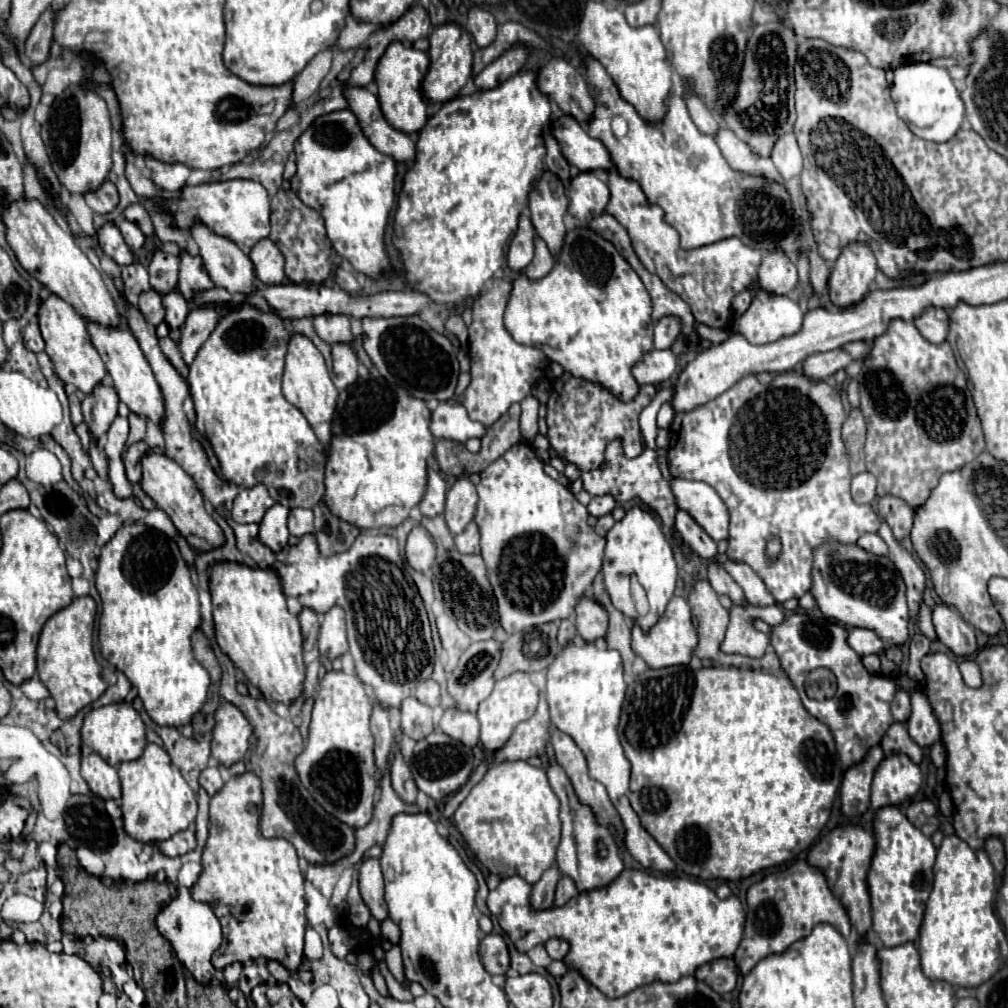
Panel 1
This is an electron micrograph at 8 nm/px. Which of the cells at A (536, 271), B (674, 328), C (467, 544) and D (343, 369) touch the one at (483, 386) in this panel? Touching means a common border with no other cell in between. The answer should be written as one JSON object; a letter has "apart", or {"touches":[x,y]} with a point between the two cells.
{"A":"apart","B":"apart","C":"apart","D":"apart"}

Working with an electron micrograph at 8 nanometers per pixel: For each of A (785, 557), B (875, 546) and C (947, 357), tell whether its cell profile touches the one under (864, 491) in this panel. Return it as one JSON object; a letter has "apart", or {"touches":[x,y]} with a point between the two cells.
{"A":{"touches":[854,498]},"B":"apart","C":{"touches":[875,480]}}

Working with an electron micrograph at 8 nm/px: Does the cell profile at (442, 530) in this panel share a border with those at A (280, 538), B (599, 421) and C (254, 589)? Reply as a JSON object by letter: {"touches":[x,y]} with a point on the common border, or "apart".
{"A":"apart","B":"apart","C":"apart"}

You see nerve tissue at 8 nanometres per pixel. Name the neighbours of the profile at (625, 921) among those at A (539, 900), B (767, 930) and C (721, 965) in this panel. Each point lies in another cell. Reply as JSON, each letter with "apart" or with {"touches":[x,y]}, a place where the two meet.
{"A":{"touches":[534,906]},"B":{"touches":[743,928]},"C":{"touches":[709,961]}}

